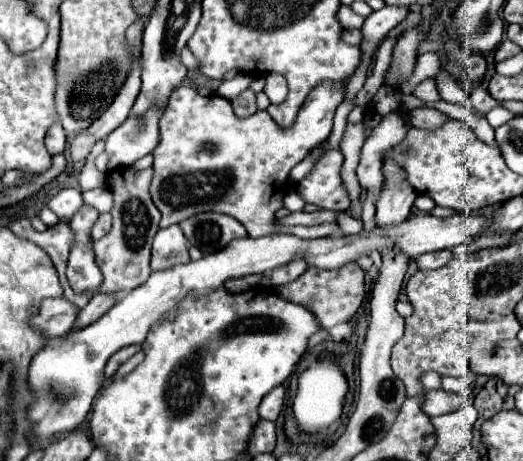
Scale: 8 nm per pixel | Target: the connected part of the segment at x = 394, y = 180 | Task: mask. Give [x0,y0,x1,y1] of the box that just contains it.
[376,162,416,226]

